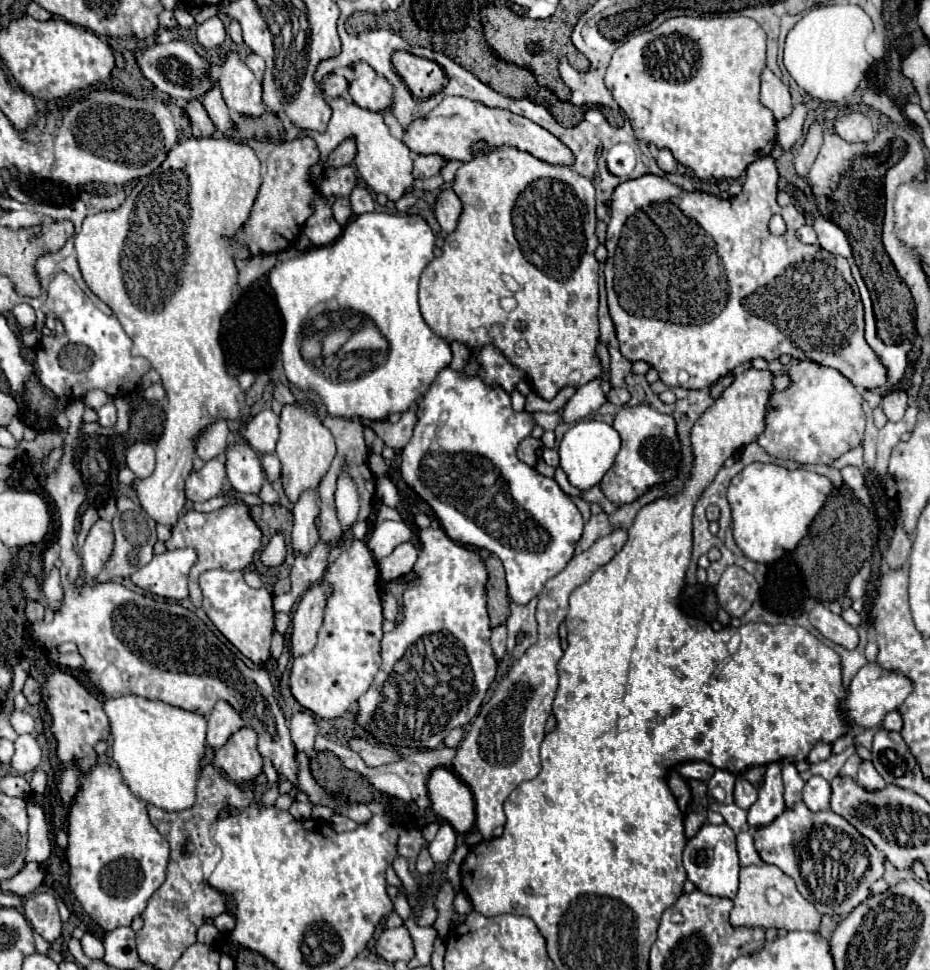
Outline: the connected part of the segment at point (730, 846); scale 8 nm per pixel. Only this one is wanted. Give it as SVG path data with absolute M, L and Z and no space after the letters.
M705 824L697 832L697 836L687 842L683 850L683 866L687 870L687 878L703 894L735 898L737 884L739 884L739 856L737 856L735 832L727 824L721 824L721 826Z

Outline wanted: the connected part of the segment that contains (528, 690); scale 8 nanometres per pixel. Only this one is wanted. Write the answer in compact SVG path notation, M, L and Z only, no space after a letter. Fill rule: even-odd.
M615 528L611 530L611 534L599 538L585 552L573 556L571 562L557 576L547 580L547 584L539 594L539 604L537 604L537 624L539 624L537 642L511 666L509 674L505 676L505 680L499 682L491 700L483 704L467 736L457 748L457 754L453 758L453 772L473 792L475 828L485 836L485 840L491 838L495 826L505 824L503 802L507 800L507 796L523 780L533 780L541 772L539 746L545 736L545 720L551 714L551 704L557 690L557 662L563 656L557 628L565 620L569 594L577 586L587 582L597 568L605 566L623 548L625 542L627 542L627 530ZM515 692L523 696L521 702L513 702L513 698L517 698Z

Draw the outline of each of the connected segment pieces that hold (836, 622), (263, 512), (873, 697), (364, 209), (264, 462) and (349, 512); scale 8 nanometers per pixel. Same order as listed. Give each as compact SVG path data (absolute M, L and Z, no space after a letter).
M815 604L815 608L809 612L809 622L831 642L847 648L847 650L855 650L859 636L857 630L851 628L841 616L833 614L831 610L827 610L823 604Z
M251 506L251 518L263 532L263 544L279 530L279 528L291 528L291 512L285 512L283 506Z
M867 664L865 668L861 668L851 684L847 686L847 694L845 700L841 700L839 708L841 712L845 712L845 726L853 728L853 726L861 726L861 728L875 728L881 724L883 716L891 710L897 710L899 704L909 696L909 692L913 690L911 682L895 672L887 672L883 668L879 668L879 664Z
M357 186L357 188L351 192L349 200L351 200L351 208L353 208L353 214L355 214L355 216L369 214L369 212L375 210L375 202L373 202L369 190L365 190L365 188L361 188L361 186Z
M263 454L261 456L261 466L263 466L263 472L267 476L267 480L275 482L281 478L281 462L275 454Z
M347 474L339 476L337 492L335 492L335 506L339 512L339 520L343 524L343 530L351 528L355 524L355 518L357 518L359 502L357 502L357 490Z

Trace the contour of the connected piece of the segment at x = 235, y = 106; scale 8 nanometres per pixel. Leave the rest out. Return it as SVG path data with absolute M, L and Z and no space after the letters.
M227 50L223 54L223 64L219 68L219 86L225 104L237 114L263 114L265 106L261 100L261 82L255 80L253 72L247 68L245 60L237 50Z

